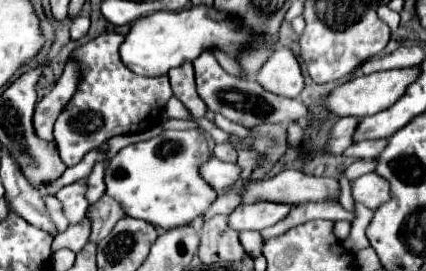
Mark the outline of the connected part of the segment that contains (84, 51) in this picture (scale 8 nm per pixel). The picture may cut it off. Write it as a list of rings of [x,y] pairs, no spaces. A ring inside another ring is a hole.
[[[110,32],[74,50],[74,56],[82,62],[82,82],[54,124],[54,140],[66,166],[78,164],[90,150],[112,136],[144,132],[148,126],[158,124],[166,102],[173,95],[168,75],[160,78],[134,76],[134,72],[122,64],[118,56],[122,40],[122,34]]]

